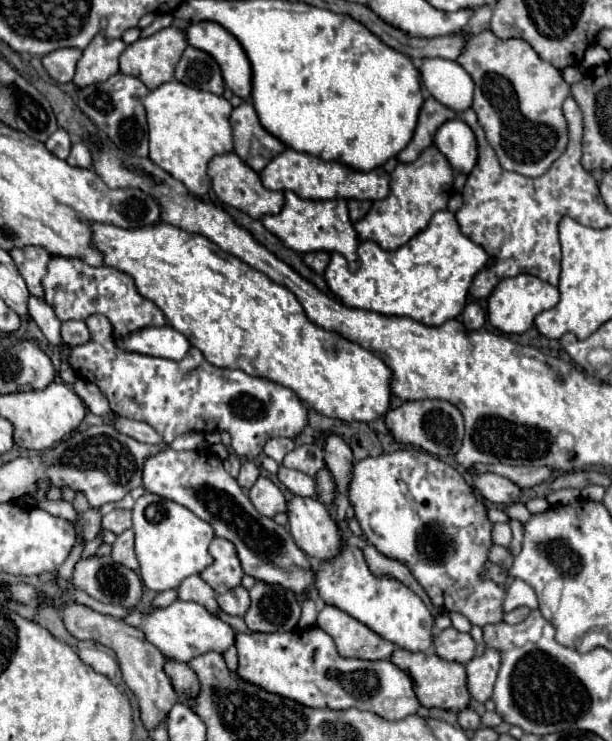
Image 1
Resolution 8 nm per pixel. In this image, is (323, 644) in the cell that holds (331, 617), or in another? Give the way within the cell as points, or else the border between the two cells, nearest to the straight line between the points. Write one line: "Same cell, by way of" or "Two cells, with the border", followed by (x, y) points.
Two cells, with the border (316, 626), (319, 627), (319, 629), (323, 629), (325, 633), (328, 633), (333, 638), (337, 651), (342, 656), (349, 658)

